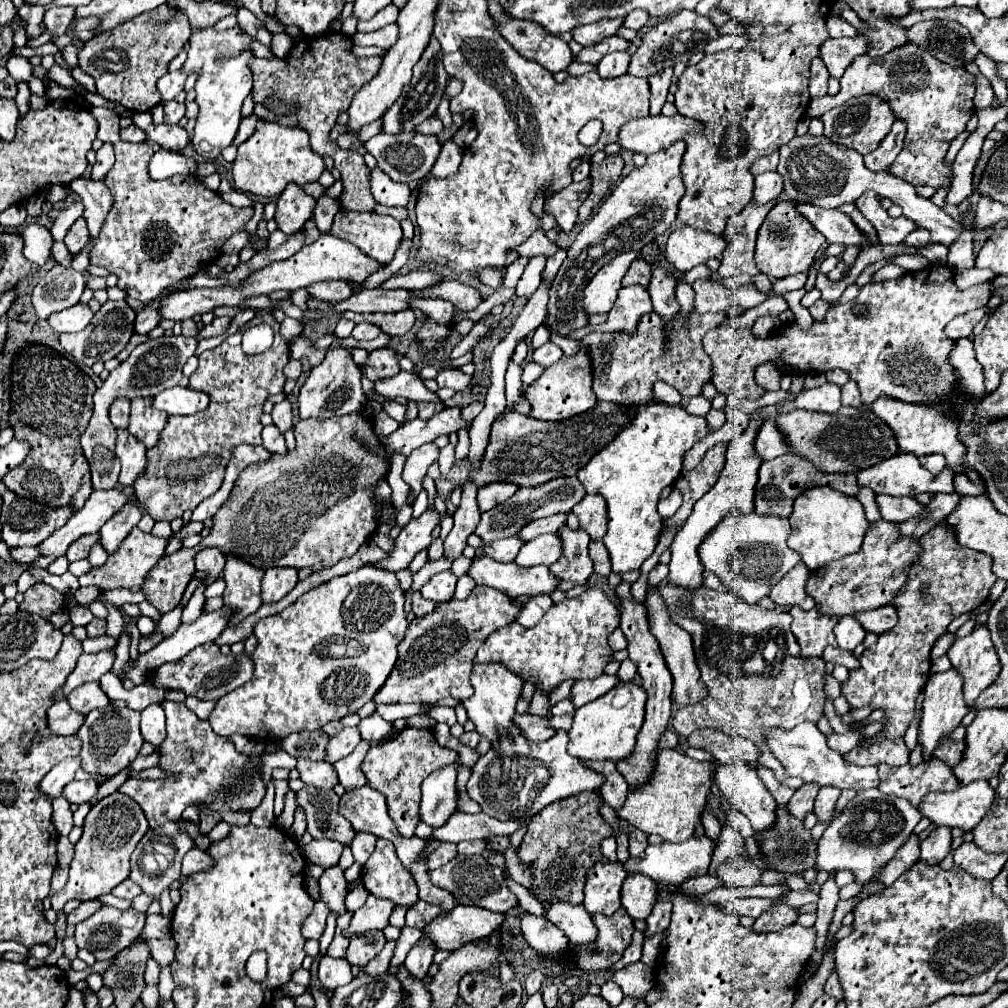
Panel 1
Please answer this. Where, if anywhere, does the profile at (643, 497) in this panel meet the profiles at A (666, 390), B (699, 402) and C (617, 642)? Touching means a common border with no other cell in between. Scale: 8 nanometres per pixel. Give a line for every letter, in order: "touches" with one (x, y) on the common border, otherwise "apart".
A: touches (667, 404)
B: touches (690, 413)
C: apart

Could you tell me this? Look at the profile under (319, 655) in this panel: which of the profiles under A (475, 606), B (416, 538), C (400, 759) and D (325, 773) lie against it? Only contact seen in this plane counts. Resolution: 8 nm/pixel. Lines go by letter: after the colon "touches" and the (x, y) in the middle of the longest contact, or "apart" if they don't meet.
A: touches (395, 661)
B: touches (384, 568)
C: apart
D: apart

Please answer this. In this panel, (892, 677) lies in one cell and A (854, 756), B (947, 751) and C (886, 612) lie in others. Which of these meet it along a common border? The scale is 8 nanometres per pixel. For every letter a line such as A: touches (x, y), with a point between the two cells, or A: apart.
A: touches (887, 740)
B: apart
C: touches (896, 622)

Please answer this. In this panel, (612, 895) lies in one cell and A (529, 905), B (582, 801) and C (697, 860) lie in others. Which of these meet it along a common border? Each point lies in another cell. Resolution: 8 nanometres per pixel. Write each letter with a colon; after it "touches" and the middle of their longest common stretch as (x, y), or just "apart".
A: apart
B: touches (587, 877)
C: touches (623, 868)

